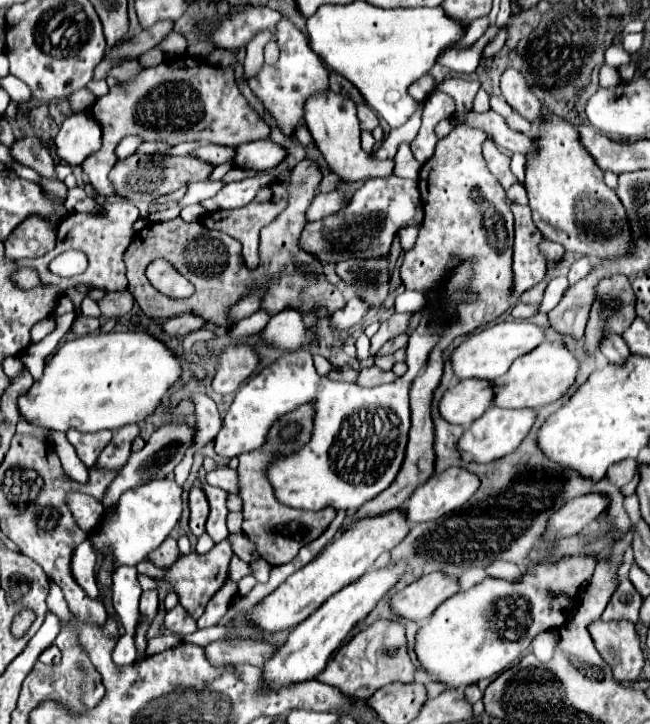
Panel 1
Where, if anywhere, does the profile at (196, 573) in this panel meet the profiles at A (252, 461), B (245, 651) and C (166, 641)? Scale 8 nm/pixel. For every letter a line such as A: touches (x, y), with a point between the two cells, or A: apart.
A: apart
B: apart
C: apart

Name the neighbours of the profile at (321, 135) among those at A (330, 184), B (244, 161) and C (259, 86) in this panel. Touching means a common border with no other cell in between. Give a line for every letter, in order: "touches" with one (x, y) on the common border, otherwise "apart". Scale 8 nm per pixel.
A: touches (336, 175)
B: apart
C: touches (309, 99)

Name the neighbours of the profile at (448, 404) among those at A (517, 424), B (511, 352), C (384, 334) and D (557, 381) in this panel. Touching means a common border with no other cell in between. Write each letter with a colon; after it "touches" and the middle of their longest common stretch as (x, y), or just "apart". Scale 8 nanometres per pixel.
A: touches (478, 418)
B: touches (474, 378)
C: apart
D: touches (492, 393)

